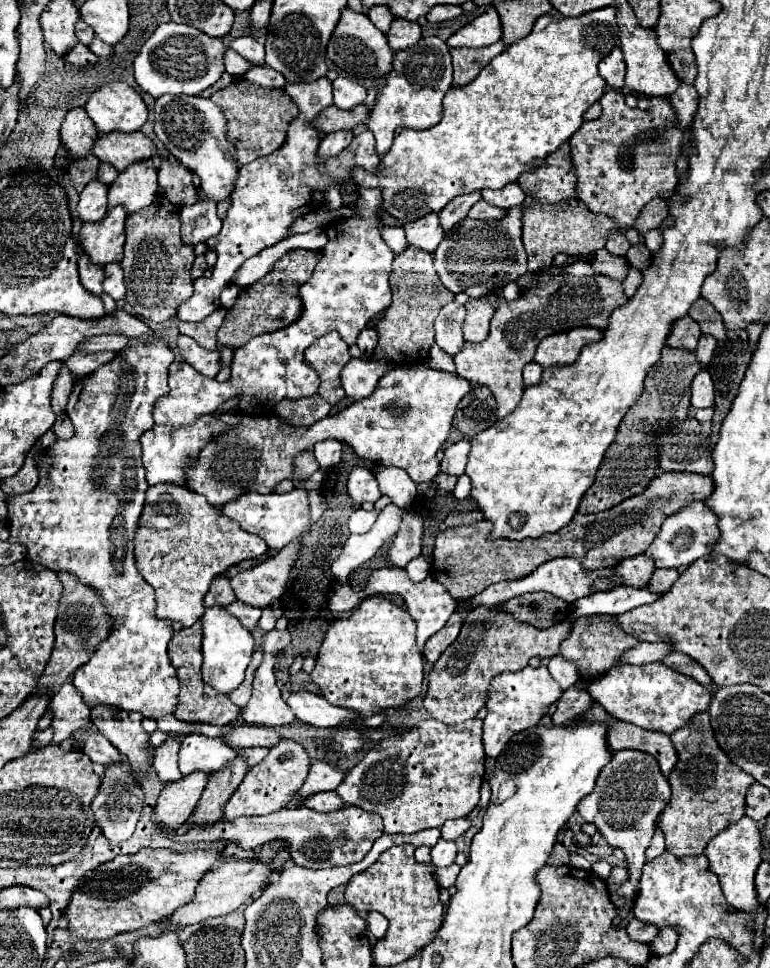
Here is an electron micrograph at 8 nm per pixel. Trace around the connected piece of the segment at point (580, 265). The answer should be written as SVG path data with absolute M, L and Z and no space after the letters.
M577 259L575 263L565 265L557 273L557 279L561 281L559 289L541 289L537 283L535 287L521 291L519 299L501 301L493 313L487 339L481 343L465 343L453 357L457 375L493 391L497 399L497 419L503 419L519 405L525 389L521 369L525 363L533 361L533 353L543 337L573 327L607 327L611 311L627 301L623 281L597 273L589 259Z

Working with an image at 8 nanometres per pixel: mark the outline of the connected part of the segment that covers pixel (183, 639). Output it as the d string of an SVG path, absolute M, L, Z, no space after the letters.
M201 621L193 627L183 627L173 633L173 639L169 641L169 659L171 665L177 669L177 677L181 683L181 693L179 693L179 703L175 709L175 717L179 721L201 721L201 723L211 723L211 725L229 725L237 719L241 709L231 703L227 695L221 695L213 691L211 687L205 687L201 679Z

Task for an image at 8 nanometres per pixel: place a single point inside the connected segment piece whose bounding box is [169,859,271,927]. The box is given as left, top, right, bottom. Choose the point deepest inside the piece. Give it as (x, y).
(232, 883)

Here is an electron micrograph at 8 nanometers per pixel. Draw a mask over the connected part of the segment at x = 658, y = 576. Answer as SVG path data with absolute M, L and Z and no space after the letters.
M655 569L647 589L653 593L665 593L671 589L671 585L675 583L675 579L679 577L677 569Z

